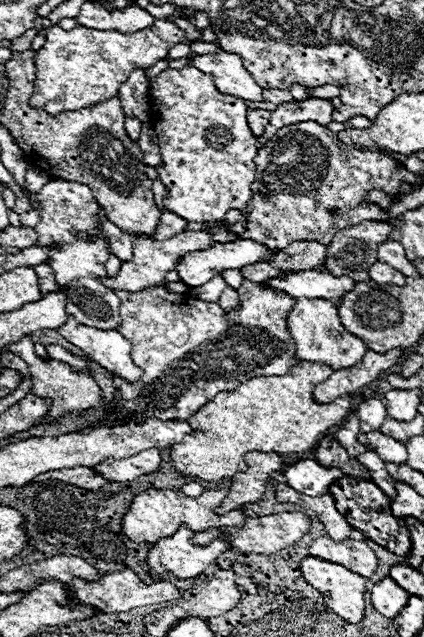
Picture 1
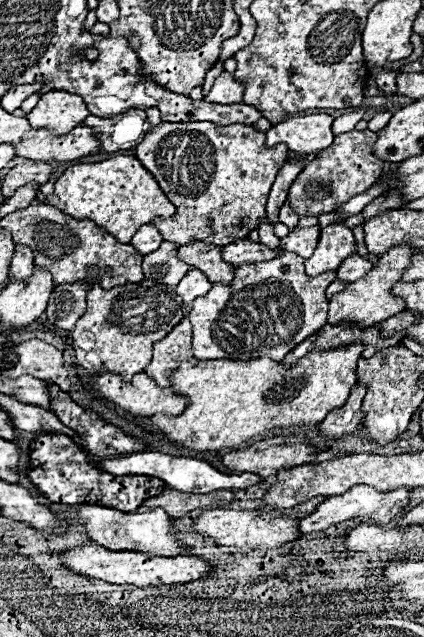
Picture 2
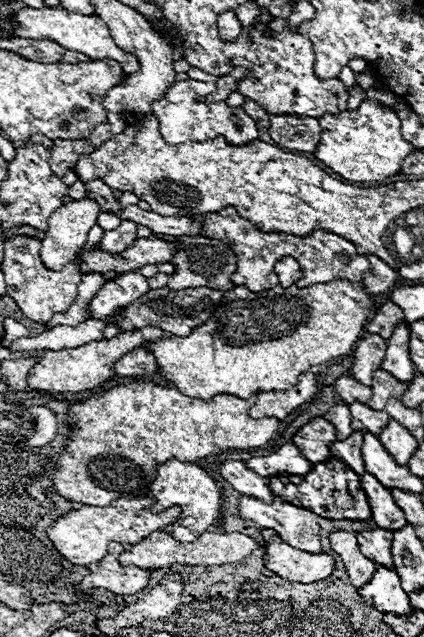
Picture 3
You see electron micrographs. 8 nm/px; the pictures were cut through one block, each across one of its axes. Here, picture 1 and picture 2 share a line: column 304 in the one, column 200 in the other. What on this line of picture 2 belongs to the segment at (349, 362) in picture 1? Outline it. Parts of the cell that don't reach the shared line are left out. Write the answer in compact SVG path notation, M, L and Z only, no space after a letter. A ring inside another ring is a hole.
M284 252L282 256L266 262L246 264L236 268L236 278L232 284L214 284L212 290L194 300L188 310L188 318L194 328L192 354L196 360L252 360L252 358L272 358L282 360L286 352L298 346L306 336L312 336L322 324L326 324L328 300L324 296L326 288L336 280L336 272L324 272L316 278L304 274L304 258L294 252Z

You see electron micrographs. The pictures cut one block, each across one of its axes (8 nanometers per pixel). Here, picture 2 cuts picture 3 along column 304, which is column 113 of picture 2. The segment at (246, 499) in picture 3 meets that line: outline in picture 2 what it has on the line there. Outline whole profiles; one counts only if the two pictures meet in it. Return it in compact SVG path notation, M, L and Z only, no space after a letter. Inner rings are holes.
M82 504L78 512L72 512L72 516L78 518L78 524L82 524L88 532L88 536L114 552L130 550L130 552L150 552L150 556L178 556L182 552L184 556L190 554L190 548L186 548L182 542L176 542L176 536L172 532L172 518L162 508L152 508L148 512L120 512L114 508L104 506L90 506Z

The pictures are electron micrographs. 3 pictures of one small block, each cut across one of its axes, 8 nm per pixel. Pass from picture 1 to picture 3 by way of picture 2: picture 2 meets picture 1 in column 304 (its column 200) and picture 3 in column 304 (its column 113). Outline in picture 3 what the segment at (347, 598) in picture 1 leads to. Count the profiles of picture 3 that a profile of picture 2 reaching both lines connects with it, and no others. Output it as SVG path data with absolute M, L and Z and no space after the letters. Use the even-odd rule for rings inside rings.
M262 528L260 534L266 540L264 566L270 568L280 578L308 584L308 582L318 582L318 580L332 576L332 570L334 570L332 556L328 556L324 552L310 554L310 552L292 548L274 530Z

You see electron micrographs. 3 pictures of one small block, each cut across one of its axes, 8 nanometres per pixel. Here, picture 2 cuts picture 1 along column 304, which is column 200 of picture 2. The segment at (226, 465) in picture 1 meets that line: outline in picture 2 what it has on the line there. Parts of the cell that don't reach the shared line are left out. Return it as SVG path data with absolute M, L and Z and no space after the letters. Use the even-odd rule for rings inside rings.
M348 344L348 346L340 346L336 350L322 350L322 352L310 352L306 354L304 358L300 358L292 368L284 368L282 362L276 362L276 360L270 360L270 358L256 358L256 360L206 360L206 362L198 362L196 366L190 366L190 364L180 364L178 370L174 370L174 374L170 376L172 378L172 388L186 396L190 400L190 406L180 414L180 416L170 416L170 414L154 414L152 416L152 422L154 426L158 426L170 440L174 442L180 442L184 444L186 448L192 448L192 450L220 450L220 448L234 448L234 450L240 450L240 448L246 448L250 444L250 440L258 434L268 434L272 430L286 430L286 428L294 428L294 426L304 426L304 424L320 424L326 414L330 414L334 408L342 408L350 396L350 388L358 382L356 380L356 362L358 358L362 356L364 352L364 344Z

